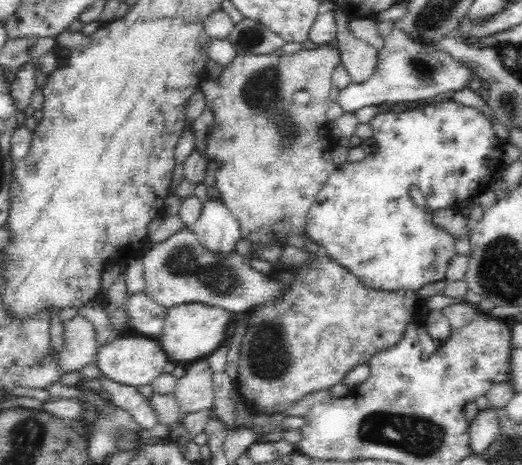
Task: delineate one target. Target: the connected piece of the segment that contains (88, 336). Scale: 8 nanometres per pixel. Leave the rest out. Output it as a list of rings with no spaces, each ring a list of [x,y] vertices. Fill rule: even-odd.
[[[75,315],[63,324],[64,344],[58,352],[59,367],[63,374],[79,371],[87,364],[95,362],[97,341],[93,323],[80,315]]]

